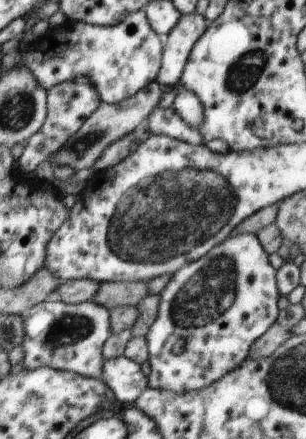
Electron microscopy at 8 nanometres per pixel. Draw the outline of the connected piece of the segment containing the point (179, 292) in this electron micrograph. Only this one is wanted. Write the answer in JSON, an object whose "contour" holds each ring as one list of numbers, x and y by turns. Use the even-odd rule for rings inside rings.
{"contour":[[240,234,226,238,206,257,182,266,172,275,160,294,156,321,145,337,152,369,148,380,151,389,184,393,207,388,235,370,248,358,253,343,276,323,279,316,277,271,255,234]]}

